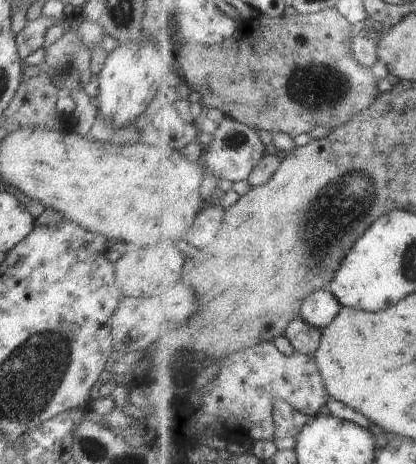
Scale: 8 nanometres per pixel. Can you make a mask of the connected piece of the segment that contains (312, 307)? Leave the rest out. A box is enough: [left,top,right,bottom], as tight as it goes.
[301,290,343,329]

